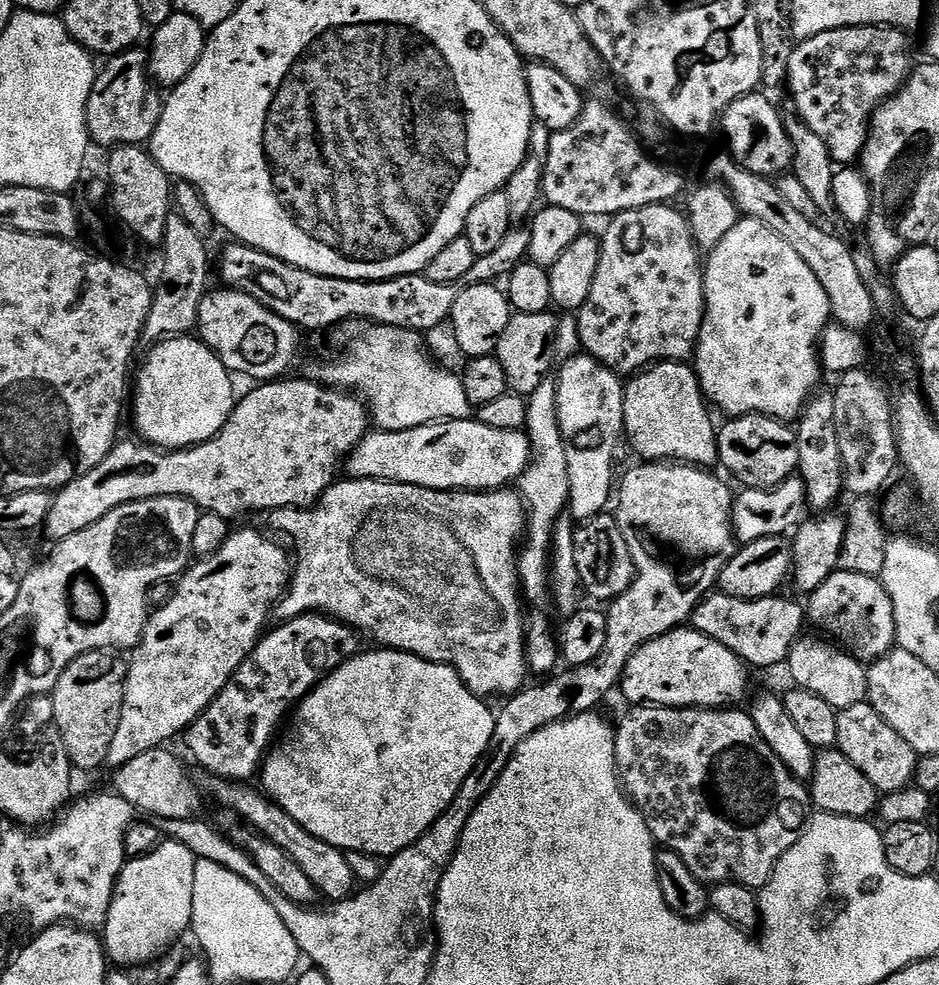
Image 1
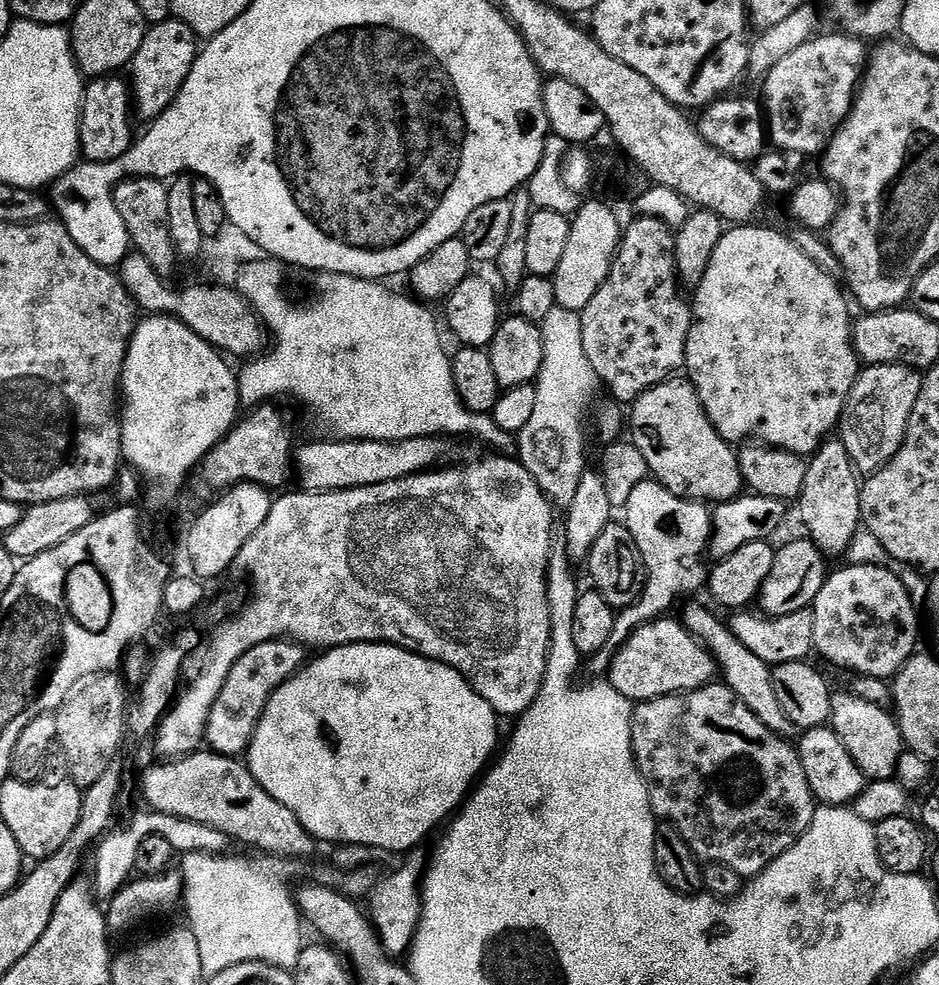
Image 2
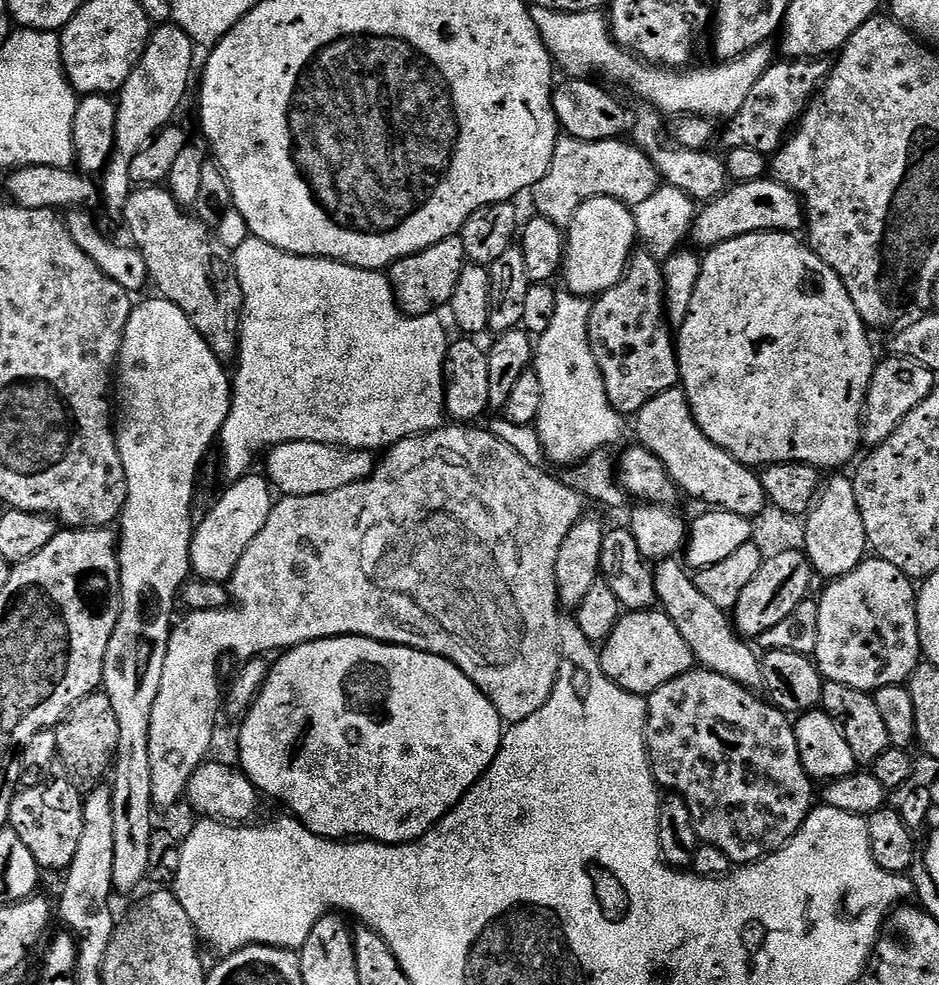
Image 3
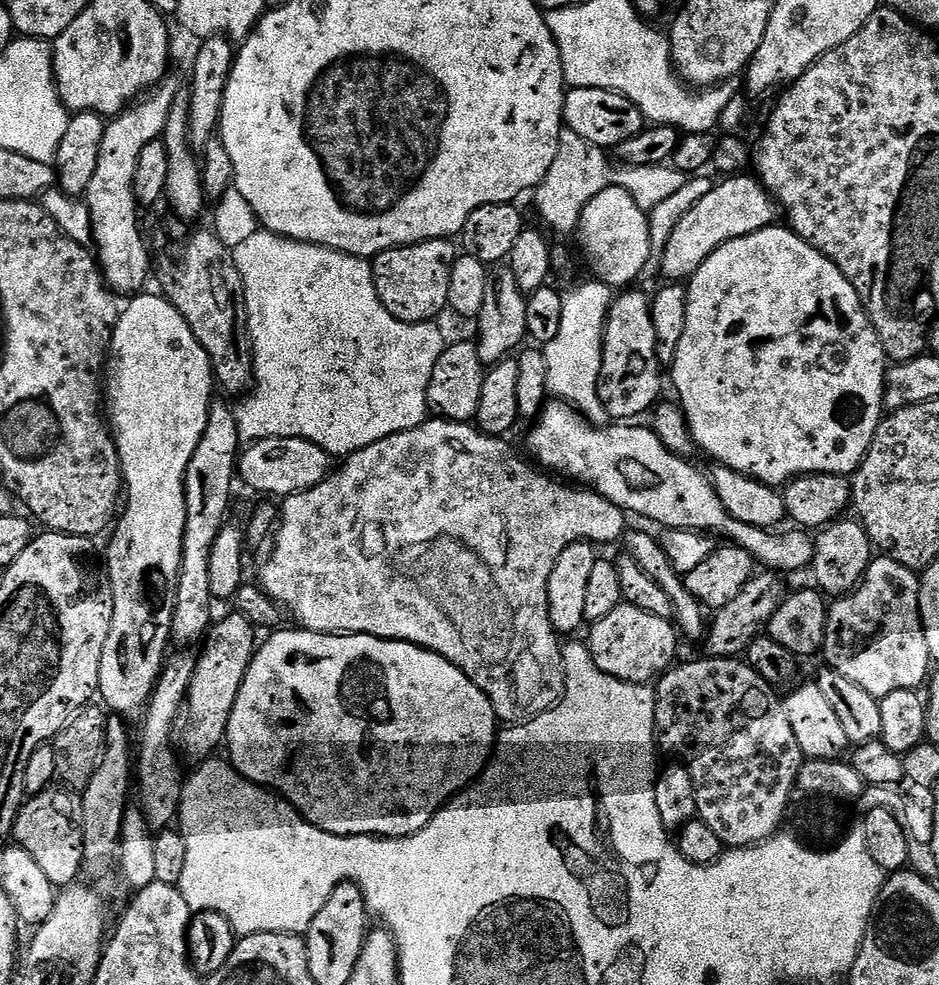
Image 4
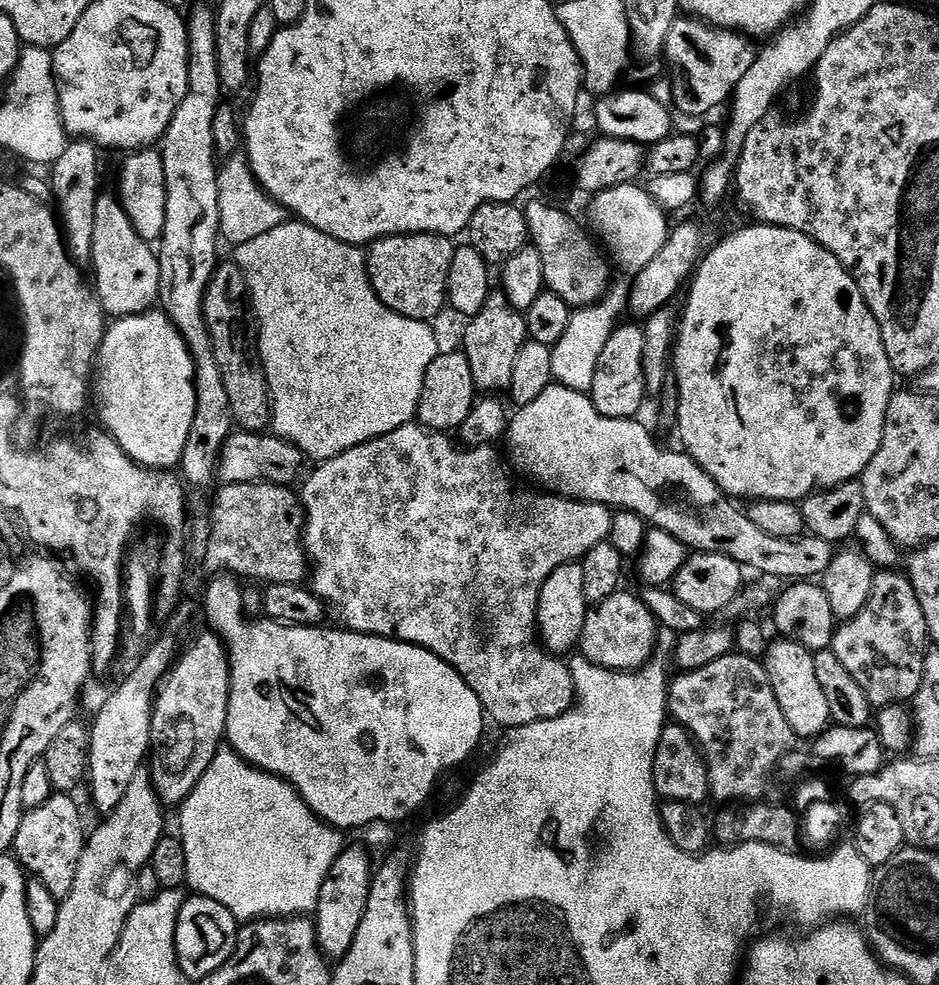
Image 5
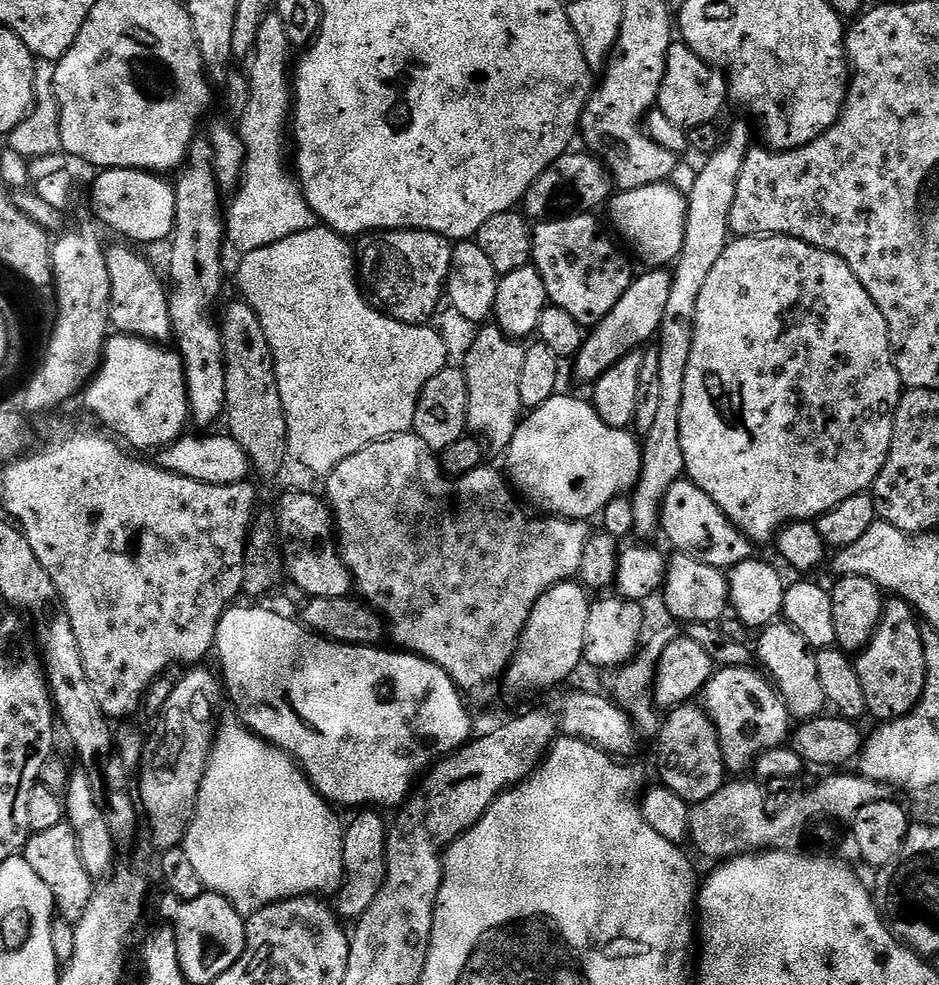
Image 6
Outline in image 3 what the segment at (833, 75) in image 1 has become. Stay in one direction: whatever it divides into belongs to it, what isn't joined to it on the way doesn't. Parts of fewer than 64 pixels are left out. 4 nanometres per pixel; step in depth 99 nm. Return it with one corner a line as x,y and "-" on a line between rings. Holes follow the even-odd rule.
787,58
774,62
758,78
754,85
754,90
750,90
750,95
746,97
746,106
738,110
738,114
727,121
722,136
735,147
749,147
760,154
771,158
776,155
776,151
788,139
793,131
794,125
804,115
809,104
819,93
823,83
828,78
830,64
824,58
809,58
807,60
790,60

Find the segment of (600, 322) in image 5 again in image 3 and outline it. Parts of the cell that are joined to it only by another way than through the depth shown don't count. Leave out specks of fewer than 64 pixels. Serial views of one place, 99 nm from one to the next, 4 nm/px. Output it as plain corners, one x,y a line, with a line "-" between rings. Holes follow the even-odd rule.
567,290
557,291
550,330
546,330
546,334
538,337
534,344
534,370
538,374
538,382
542,382
544,391
542,406
538,410
534,427
544,447
548,464
552,466
582,463
595,451
613,446
612,444
618,443
624,436
625,417
621,416
618,410
614,410
614,406
610,406
610,398
606,398
604,379
590,346
588,327
592,321
592,307
585,297
576,296

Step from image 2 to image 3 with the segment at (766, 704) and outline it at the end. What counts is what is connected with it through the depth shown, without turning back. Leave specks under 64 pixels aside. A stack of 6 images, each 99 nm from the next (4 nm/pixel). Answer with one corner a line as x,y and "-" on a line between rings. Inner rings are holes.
669,558
655,565
652,577
659,607
670,618
670,622
678,626
678,634
686,638
686,646
690,646
693,661
709,672
722,674
738,682
744,688
763,689
763,666
757,649
755,647
752,649
748,645
751,643
736,631
725,609
718,607
714,602
709,602
702,595
693,573
679,559

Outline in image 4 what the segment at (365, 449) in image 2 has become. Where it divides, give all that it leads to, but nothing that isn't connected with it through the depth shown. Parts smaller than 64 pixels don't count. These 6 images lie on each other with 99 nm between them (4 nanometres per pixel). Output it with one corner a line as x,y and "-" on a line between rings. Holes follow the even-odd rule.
266,438
249,443
241,451
238,476
248,488
268,496
287,498
318,486
333,471
334,460
322,446
298,438

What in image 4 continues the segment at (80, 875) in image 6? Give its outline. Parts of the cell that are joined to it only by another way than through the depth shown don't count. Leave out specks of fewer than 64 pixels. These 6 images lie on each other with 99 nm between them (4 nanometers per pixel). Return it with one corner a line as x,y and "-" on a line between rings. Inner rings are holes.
51,786
36,796
25,799
16,816
14,840
26,850
42,869
51,884
67,886
81,879
80,867
85,867
84,835
82,834
81,793
67,786

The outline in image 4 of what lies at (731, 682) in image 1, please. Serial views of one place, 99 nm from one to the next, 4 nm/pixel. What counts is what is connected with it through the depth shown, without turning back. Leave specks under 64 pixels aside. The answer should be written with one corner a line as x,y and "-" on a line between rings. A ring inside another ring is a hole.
621,602
617,608
610,610
610,614
606,614
606,618
595,621
589,628
592,629
588,632
586,643
594,658
594,666
619,680
651,685
677,663
678,632
673,621
654,618
654,614
646,614
646,610
638,610
638,606

